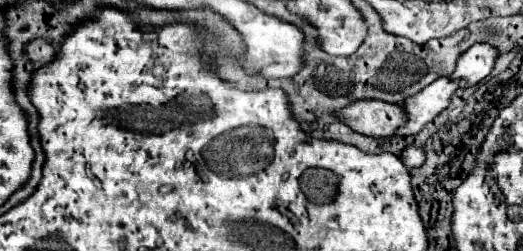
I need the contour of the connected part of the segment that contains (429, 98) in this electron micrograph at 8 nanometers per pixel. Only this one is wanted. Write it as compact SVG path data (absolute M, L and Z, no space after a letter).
M438 78L428 88L424 88L420 94L408 98L404 102L404 108L408 112L408 122L404 128L400 128L396 134L400 136L412 136L418 134L426 124L430 124L442 110L448 108L452 94L458 90L460 82L452 78Z

